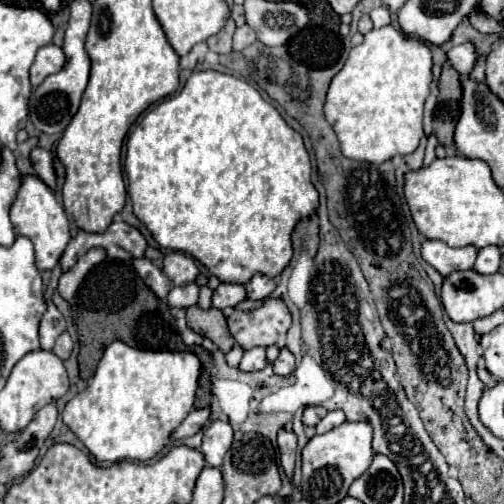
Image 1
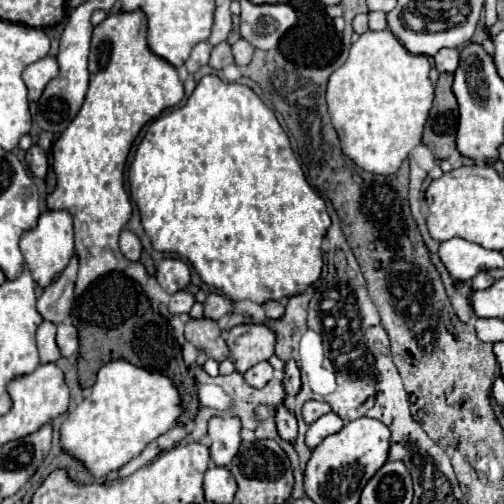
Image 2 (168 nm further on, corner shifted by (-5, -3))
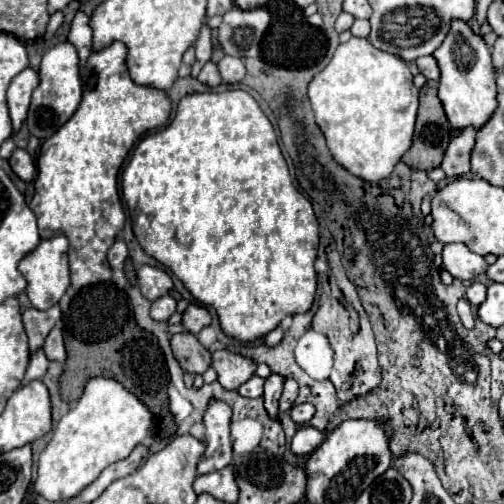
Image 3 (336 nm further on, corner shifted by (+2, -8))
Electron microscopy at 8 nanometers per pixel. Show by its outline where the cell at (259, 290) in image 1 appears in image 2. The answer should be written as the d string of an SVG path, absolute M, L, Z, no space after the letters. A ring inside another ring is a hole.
M268 301L262 305L264 307L264 313L268 319L278 319L282 313L284 313L284 303L282 301Z

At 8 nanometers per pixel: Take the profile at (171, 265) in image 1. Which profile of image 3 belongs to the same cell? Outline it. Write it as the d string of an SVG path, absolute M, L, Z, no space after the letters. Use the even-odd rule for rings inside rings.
M141 266L137 270L137 284L141 294L151 302L169 294L169 290L173 288L171 276L165 270L155 266Z

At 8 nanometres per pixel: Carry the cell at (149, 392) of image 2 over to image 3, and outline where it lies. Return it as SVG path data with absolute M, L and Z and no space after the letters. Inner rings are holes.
M91 378L77 404L59 420L49 444L39 456L35 490L49 502L69 500L89 486L109 466L131 454L151 430L151 412L117 380Z

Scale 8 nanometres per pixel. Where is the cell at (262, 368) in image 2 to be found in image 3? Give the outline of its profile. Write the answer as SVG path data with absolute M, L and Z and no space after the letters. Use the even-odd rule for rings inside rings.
M251 376L243 386L239 386L239 394L241 396L245 396L245 398L259 398L259 396L263 396L263 378L259 378L259 376Z

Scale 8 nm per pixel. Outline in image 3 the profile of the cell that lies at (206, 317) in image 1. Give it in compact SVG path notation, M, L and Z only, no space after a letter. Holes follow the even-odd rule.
M189 332L171 336L171 350L181 368L189 374L203 374L211 366L211 352L207 352Z

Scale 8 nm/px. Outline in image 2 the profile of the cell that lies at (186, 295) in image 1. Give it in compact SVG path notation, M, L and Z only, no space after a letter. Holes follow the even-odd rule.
M178 291L172 295L170 303L168 303L168 311L172 315L180 315L180 313L188 313L192 309L192 305L196 303L194 295L188 293L188 291Z

